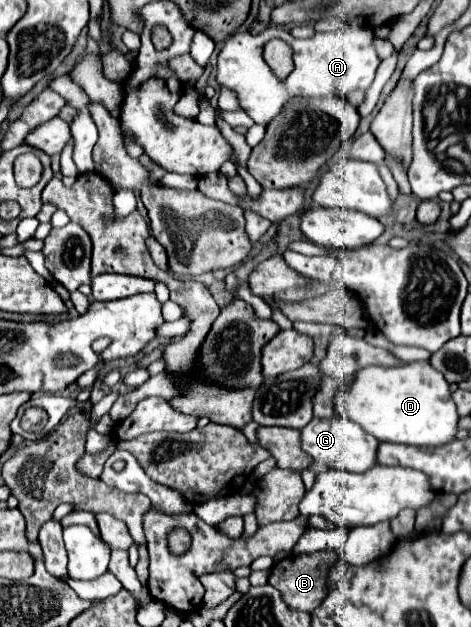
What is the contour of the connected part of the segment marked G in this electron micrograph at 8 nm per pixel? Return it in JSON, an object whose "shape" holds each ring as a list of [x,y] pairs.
{"shape":[[[334,416],[330,420],[312,418],[300,430],[300,446],[314,460],[314,464],[320,468],[334,468],[334,470],[346,470],[346,472],[366,472],[376,464],[378,440],[374,440],[374,436],[366,434],[356,422],[342,418],[342,416]]]}

